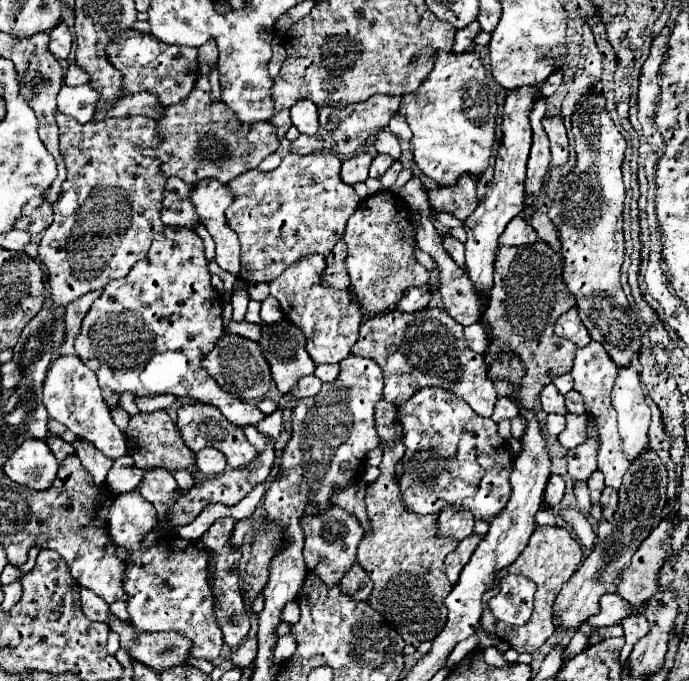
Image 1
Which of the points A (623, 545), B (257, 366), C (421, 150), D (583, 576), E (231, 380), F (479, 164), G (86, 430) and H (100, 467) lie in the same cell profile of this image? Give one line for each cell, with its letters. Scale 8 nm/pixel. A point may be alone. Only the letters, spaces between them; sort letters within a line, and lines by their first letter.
A D
B E
C F
G
H

